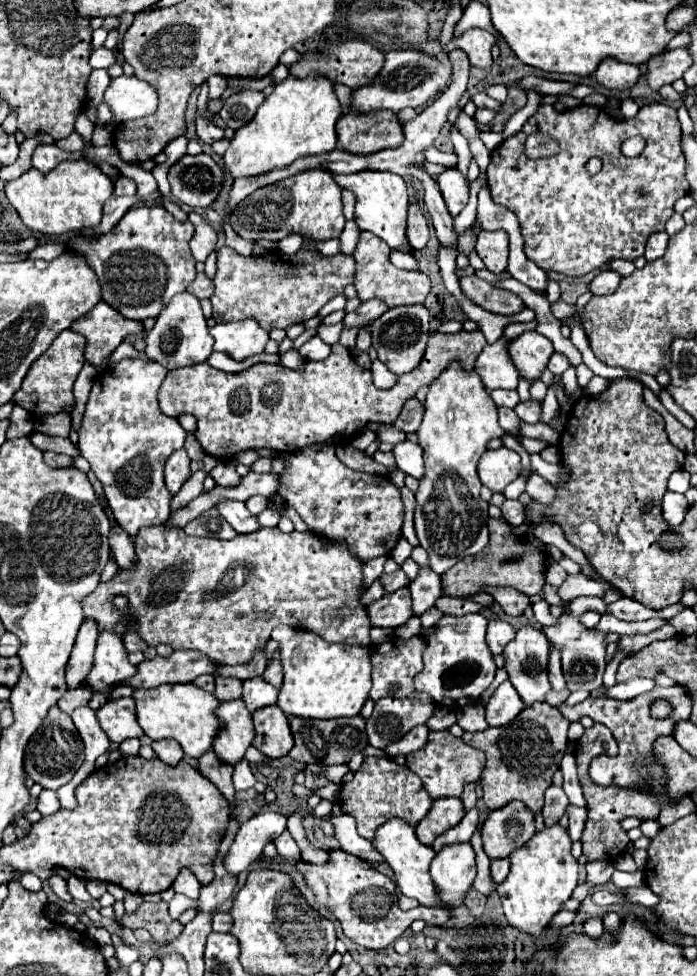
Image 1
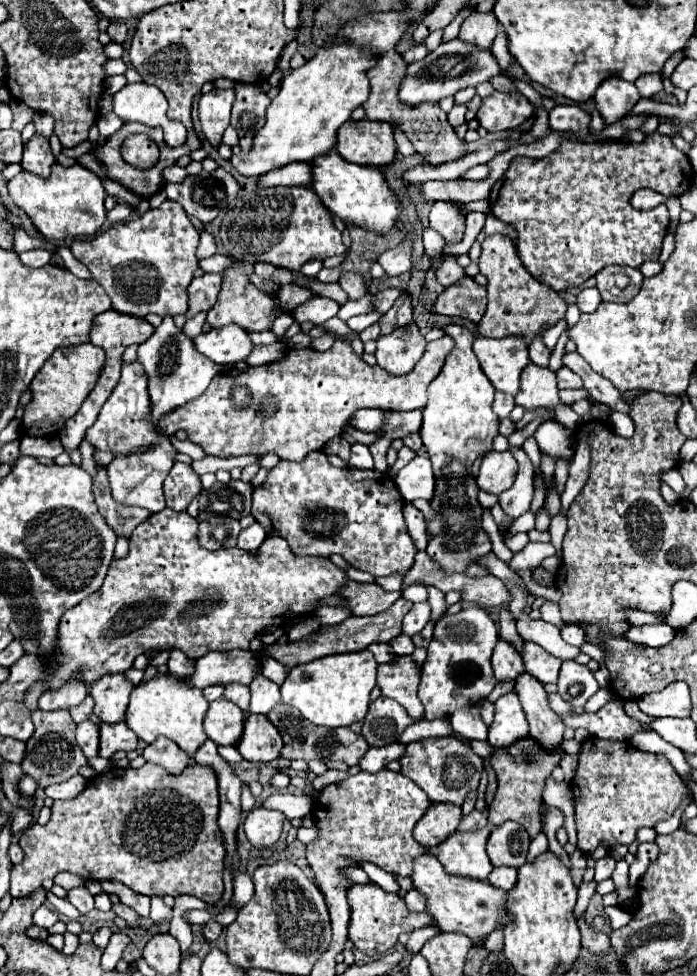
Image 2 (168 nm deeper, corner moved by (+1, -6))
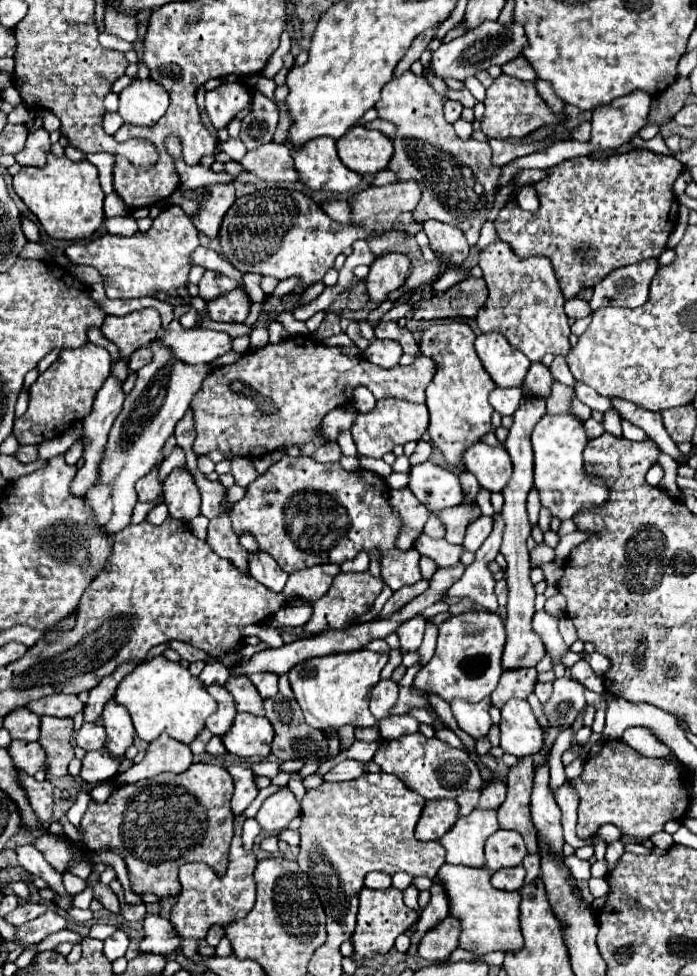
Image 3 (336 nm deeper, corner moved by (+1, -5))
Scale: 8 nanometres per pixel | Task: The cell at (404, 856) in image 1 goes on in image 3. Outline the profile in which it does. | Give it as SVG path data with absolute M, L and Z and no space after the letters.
M444 864L438 870L434 882L438 882L446 890L448 904L450 904L450 916L462 922L462 948L464 950L486 954L492 950L516 952L522 948L524 940L520 934L520 922L518 922L520 894L494 888L490 884L488 868Z

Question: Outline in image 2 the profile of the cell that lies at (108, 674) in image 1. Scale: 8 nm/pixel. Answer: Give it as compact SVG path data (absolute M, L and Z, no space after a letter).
M122 673L106 675L98 679L98 683L90 685L90 695L96 701L94 713L100 717L102 723L114 725L124 721L132 687L134 685Z

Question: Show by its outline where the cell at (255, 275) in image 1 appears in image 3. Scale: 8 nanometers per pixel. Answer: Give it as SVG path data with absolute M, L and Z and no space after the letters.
M232 290L208 302L208 314L216 322L244 322L248 312L250 300L244 290Z

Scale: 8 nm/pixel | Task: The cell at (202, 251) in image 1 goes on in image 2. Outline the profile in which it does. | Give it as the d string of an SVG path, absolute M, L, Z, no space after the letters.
M202 233L202 235L200 235L200 245L198 245L196 257L198 257L198 259L204 259L204 257L212 257L214 253L216 253L214 237L212 237L210 233Z

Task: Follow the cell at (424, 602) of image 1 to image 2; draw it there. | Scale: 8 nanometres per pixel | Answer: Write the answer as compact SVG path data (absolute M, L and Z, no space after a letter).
M414 603L414 607L404 615L402 633L416 635L424 629L424 625L430 621L430 605L428 603Z

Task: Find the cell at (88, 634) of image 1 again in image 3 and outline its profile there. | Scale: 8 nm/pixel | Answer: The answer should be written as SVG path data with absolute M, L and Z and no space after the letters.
M52 694L52 696L46 696L46 698L40 698L40 700L34 700L28 704L28 708L38 714L38 716L58 716L58 718L64 718L64 716L76 716L78 712L82 712L84 704L80 702L78 696L66 696L66 694Z

